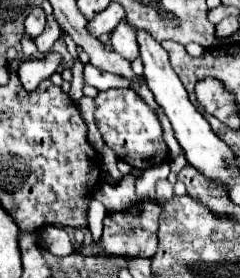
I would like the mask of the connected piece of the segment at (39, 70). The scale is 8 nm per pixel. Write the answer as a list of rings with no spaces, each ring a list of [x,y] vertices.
[[[51,51],[51,53],[47,53],[47,55],[41,57],[41,59],[23,61],[23,63],[19,65],[19,69],[17,69],[23,87],[29,89],[29,91],[37,89],[37,85],[39,85],[43,79],[49,79],[49,77],[59,69],[61,61],[63,61],[63,57],[61,57],[61,53],[57,53],[57,51]]]

